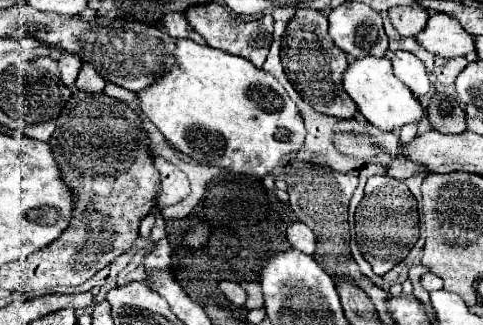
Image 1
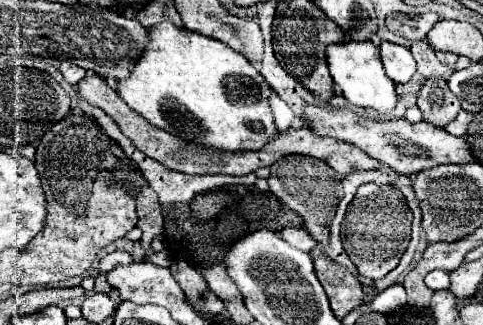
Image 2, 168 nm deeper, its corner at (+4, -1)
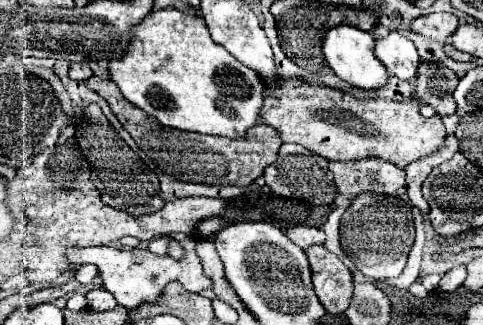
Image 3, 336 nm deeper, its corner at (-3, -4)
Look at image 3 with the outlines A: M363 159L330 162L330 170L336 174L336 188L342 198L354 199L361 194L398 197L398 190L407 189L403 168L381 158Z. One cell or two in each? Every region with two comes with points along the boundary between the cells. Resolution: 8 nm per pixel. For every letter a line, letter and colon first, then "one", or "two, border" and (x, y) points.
A: one

